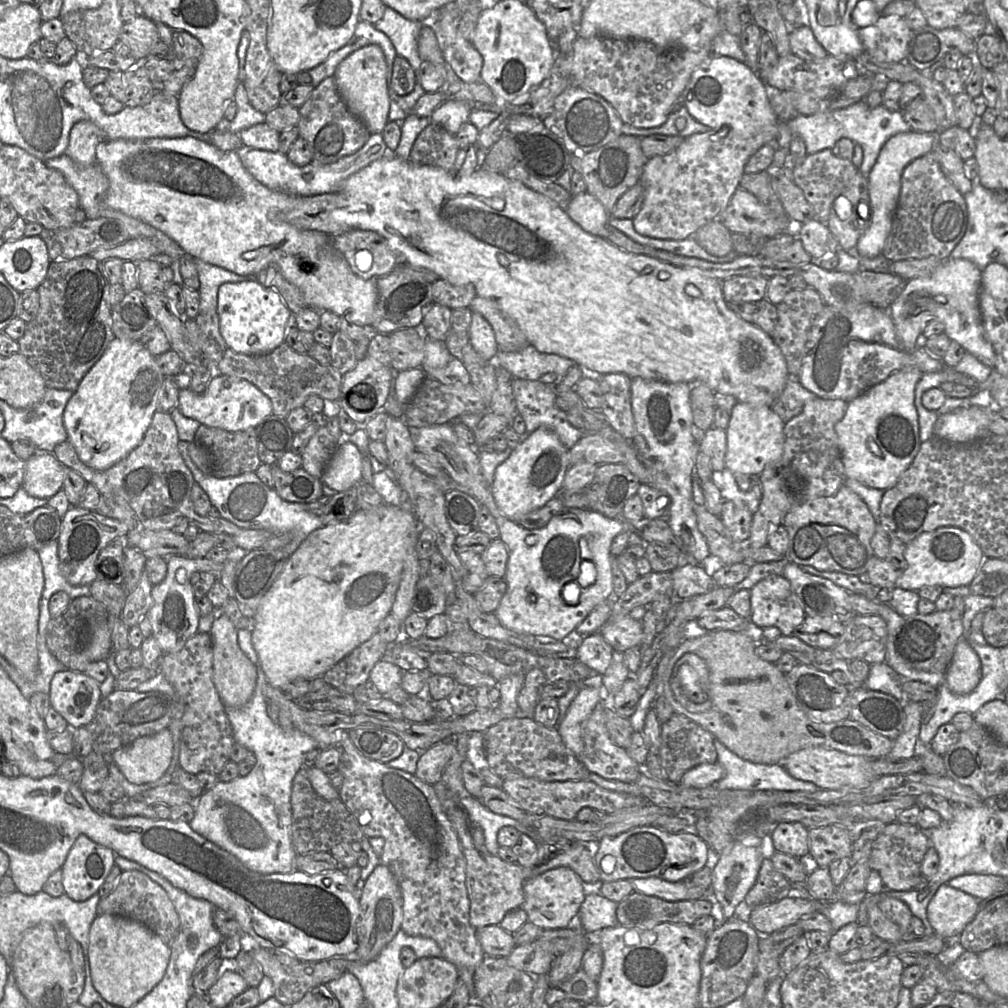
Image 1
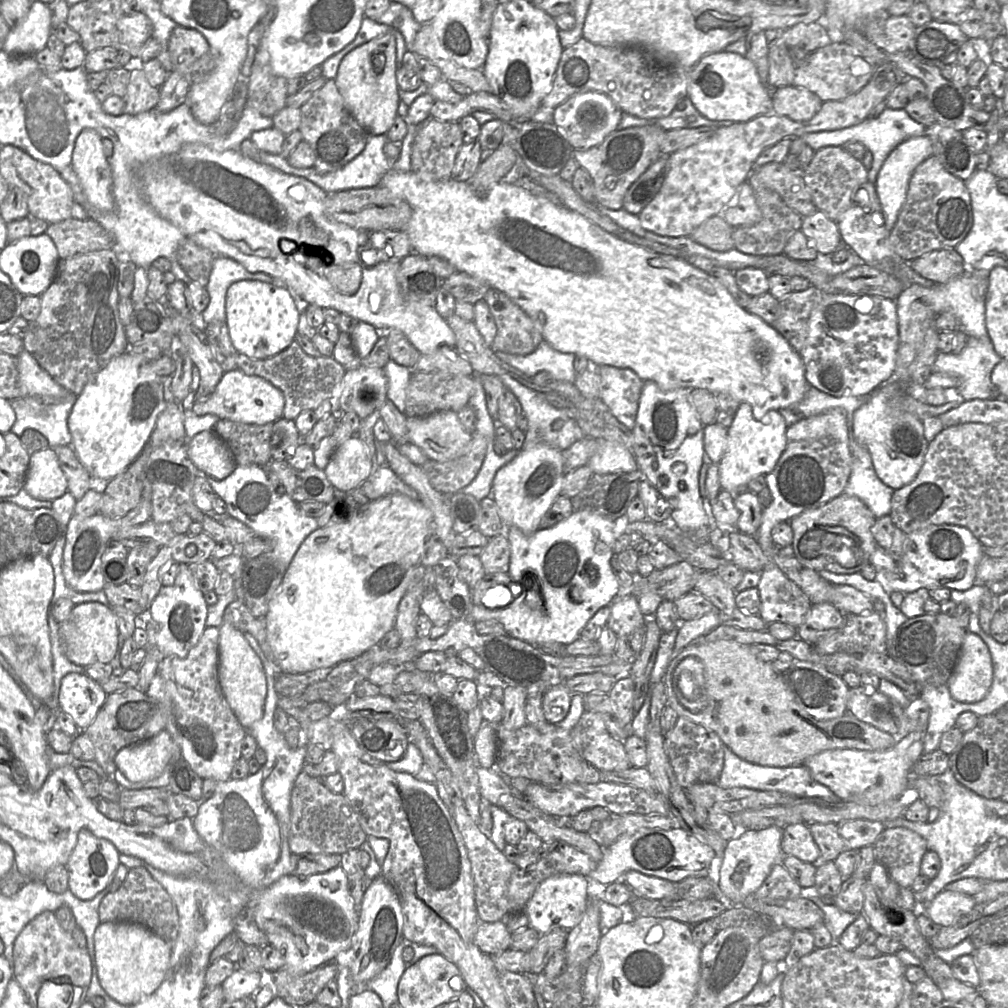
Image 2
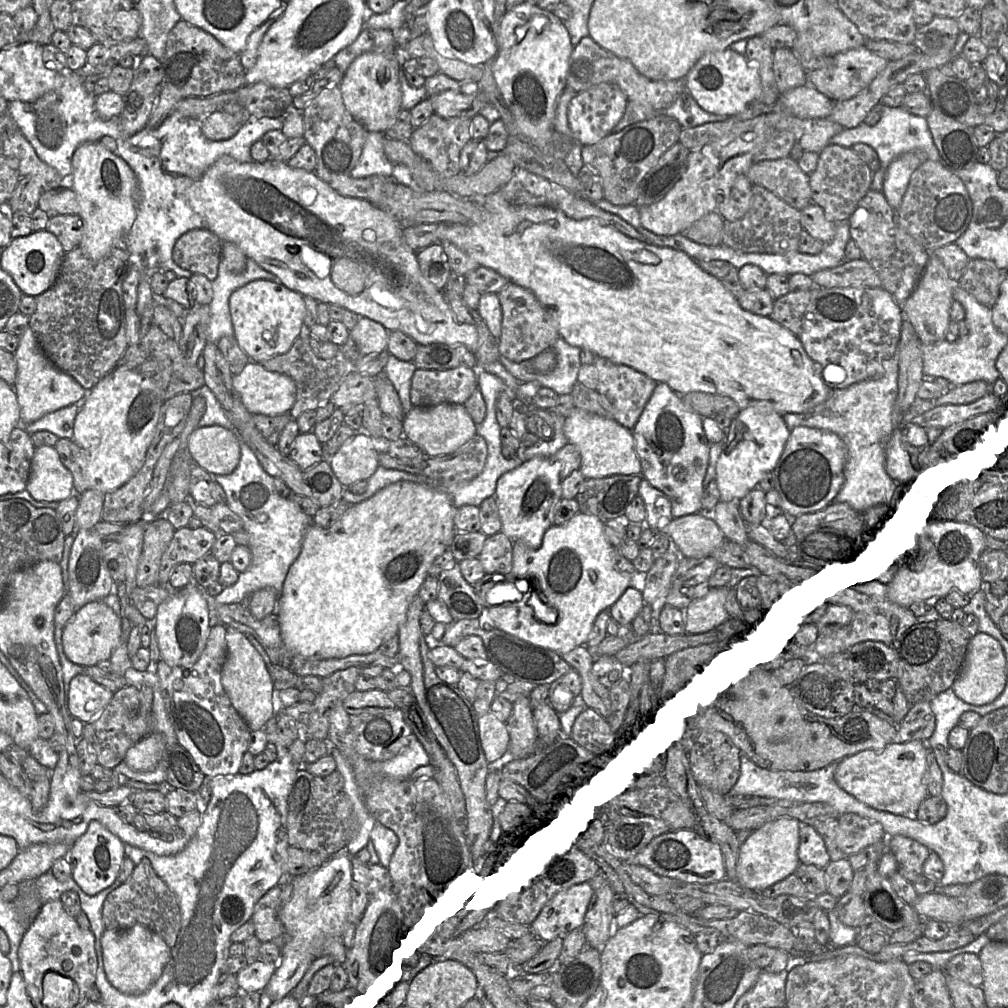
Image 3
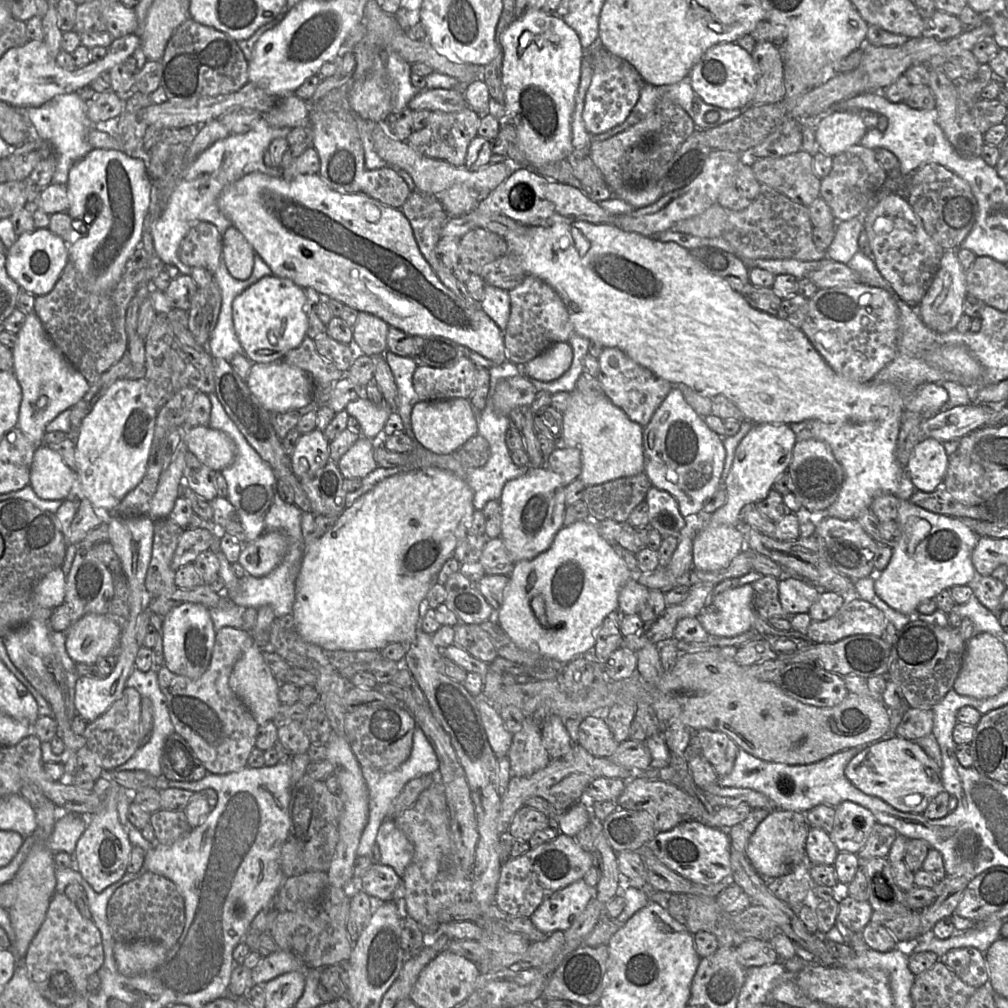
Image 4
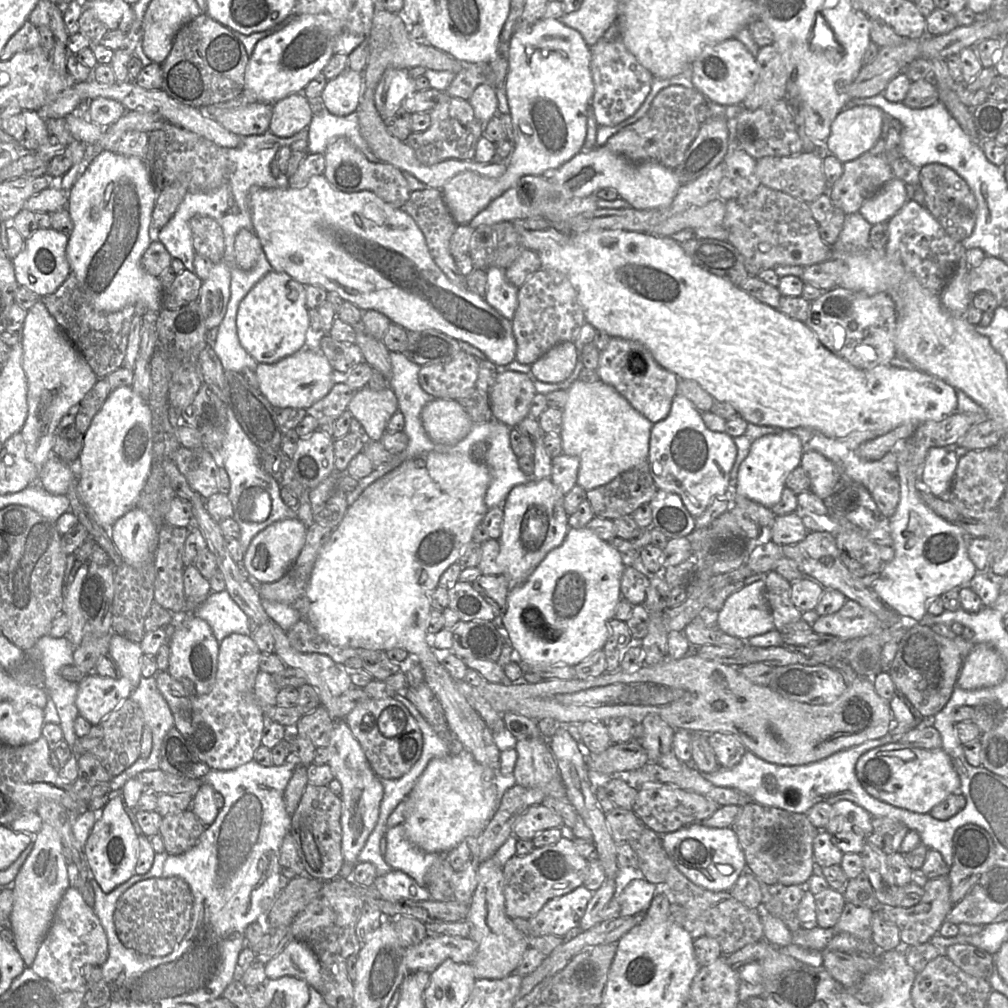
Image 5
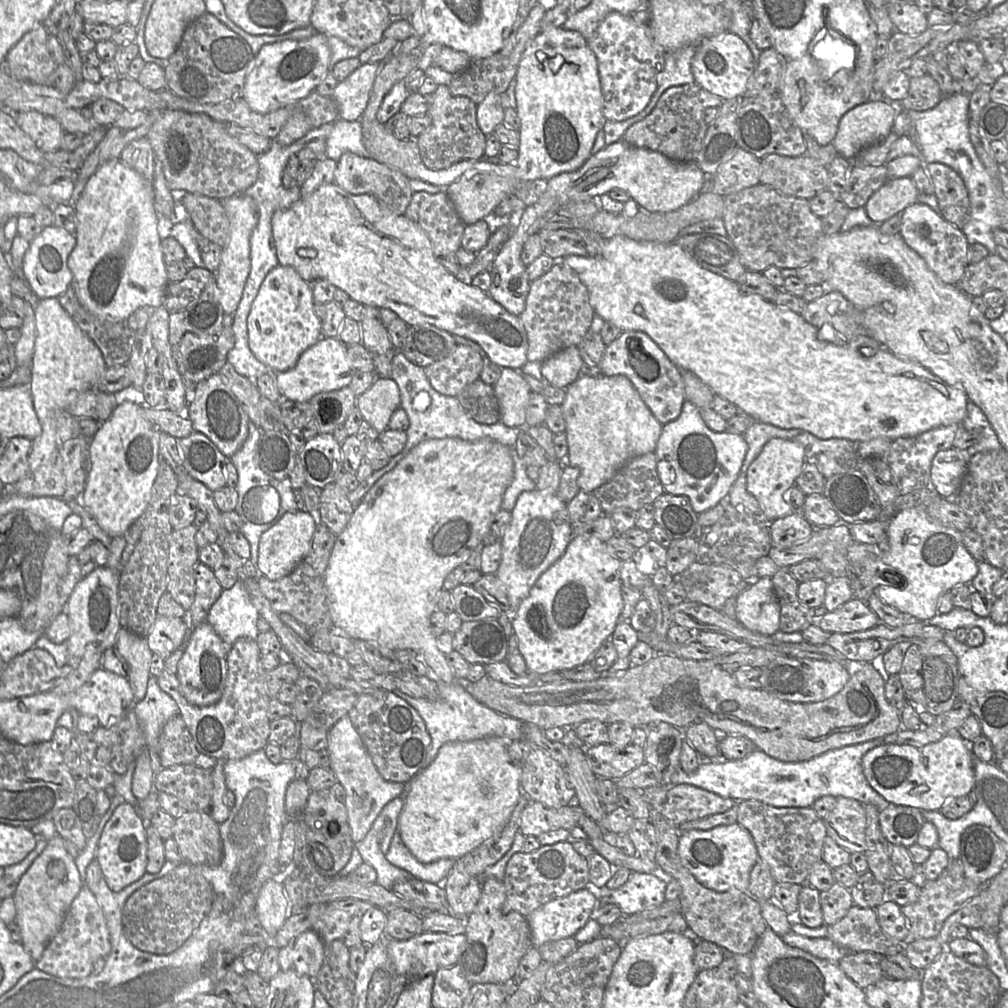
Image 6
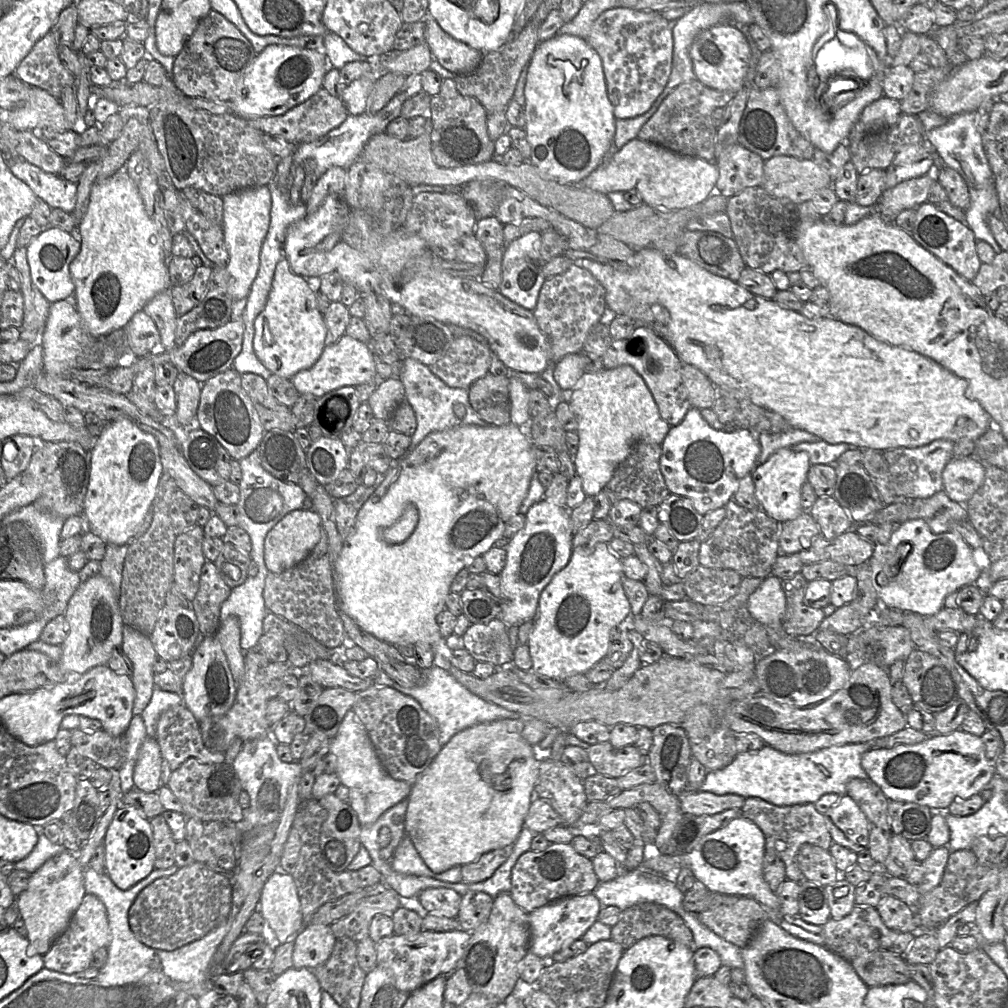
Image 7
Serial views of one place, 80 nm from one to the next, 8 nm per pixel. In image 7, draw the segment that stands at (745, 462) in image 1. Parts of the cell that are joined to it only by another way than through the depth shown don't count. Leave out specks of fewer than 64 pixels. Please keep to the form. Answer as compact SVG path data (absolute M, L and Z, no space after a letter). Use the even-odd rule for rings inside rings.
M790 448L777 450L764 463L758 464L751 472L751 476L759 508L779 523L797 518L803 511L801 488L806 483L810 466L806 452L795 452Z

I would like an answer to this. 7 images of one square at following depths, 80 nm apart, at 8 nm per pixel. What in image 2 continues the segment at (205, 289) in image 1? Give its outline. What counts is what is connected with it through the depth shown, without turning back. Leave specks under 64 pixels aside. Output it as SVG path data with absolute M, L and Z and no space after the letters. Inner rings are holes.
M216 256L209 281L205 286L210 296L210 302L205 310L198 315L198 318L201 318L201 323L207 325L212 321L226 322L227 290L233 283L244 280L271 283L274 282L274 277L263 272L251 273L231 258Z

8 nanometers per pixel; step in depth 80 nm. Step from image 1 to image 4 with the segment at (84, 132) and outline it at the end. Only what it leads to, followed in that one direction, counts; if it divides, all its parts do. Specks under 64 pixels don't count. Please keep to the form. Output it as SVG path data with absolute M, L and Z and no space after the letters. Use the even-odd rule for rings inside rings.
M94 148L78 160L70 169L68 183L70 207L68 214L78 229L84 222L84 230L75 241L68 245L68 257L93 291L107 292L121 279L128 259L136 251L145 230L145 219L150 211L155 188L141 159L133 158L123 151Z

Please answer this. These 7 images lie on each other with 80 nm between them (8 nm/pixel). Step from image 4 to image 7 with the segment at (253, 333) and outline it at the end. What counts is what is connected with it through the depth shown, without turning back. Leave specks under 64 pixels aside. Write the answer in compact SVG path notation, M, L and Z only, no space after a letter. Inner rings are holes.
M283 255L277 264L266 304L254 321L253 348L260 362L272 373L290 379L297 372L312 367L326 346L327 326L317 305L313 281L294 273Z

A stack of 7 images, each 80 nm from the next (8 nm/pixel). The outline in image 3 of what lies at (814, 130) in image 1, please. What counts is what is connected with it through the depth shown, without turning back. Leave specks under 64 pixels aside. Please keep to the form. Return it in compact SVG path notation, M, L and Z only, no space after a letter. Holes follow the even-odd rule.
M883 105L882 116L876 125L869 126L861 123L857 127L843 129L832 137L830 143L848 148L857 143L864 143L873 148L878 155L880 167L873 173L871 188L880 192L882 192L886 169L898 156L910 151L919 150L925 154L928 160L940 162L940 156L933 142L927 118L913 115L903 106L889 107Z

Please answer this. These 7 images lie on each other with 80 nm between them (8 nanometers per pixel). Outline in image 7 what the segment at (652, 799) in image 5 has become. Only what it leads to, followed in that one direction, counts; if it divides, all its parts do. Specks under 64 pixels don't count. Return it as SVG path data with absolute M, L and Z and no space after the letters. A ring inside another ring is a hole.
M686 790L679 797L684 815L711 815L729 809L741 810L746 798L737 794L716 795L701 790Z

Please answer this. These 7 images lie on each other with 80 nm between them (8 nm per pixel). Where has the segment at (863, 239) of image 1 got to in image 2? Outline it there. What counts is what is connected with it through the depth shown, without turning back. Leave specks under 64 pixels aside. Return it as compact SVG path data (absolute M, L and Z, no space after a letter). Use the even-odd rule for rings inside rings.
M926 134L912 137L894 148L881 166L874 185L882 207L884 225L890 232L905 202L909 181L914 170L932 154L933 145Z

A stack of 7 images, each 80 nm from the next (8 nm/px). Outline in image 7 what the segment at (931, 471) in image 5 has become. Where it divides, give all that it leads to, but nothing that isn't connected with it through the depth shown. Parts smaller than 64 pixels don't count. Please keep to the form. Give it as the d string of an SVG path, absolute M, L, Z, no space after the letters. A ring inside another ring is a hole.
M973 456L953 457L945 466L942 479L949 498L965 506L984 482L984 463Z

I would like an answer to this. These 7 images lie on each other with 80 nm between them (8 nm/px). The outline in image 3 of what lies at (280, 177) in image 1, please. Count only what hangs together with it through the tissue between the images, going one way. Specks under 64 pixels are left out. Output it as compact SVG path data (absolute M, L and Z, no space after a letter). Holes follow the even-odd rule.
M383 132L367 133L362 154L351 171L353 178L364 178L372 175L391 177L394 163L384 153L386 137Z

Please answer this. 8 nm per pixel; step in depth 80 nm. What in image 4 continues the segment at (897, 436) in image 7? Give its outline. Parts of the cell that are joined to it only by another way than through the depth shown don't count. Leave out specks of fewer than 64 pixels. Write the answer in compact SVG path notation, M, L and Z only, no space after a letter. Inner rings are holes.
M553 219L547 224L532 226L523 235L506 239L507 254L518 256L527 275L533 275L550 285L564 302L574 333L605 347L616 347L633 361L649 369L656 376L672 385L684 384L707 397L723 396L731 401L742 413L744 420L755 424L786 424L805 420L819 420L829 424L846 422L867 423L885 419L890 413L899 413L900 423L904 410L926 414L926 418L938 413L948 403L949 394L942 383L927 382L915 388L905 399L898 388L887 382L869 381L859 383L837 374L820 356L800 328L777 315L752 308L741 293L731 288L722 277L711 274L689 253L689 250L674 242L660 242L654 237L646 237L634 232L626 232L613 224L594 224L574 219Z

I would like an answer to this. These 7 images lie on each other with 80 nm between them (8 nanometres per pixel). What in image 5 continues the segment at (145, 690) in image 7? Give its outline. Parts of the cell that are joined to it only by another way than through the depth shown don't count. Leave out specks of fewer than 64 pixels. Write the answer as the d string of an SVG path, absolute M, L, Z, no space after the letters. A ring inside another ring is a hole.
M113 634L109 653L117 663L120 673L135 688L142 678L141 660L144 655L140 643L133 642L119 634Z

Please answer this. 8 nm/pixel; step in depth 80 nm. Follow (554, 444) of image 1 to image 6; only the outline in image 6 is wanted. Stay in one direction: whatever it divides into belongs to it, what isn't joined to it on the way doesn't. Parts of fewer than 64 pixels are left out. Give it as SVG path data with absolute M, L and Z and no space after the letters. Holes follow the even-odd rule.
M538 489L522 492L511 515L511 522L500 541L501 563L495 575L505 587L512 613L529 595L541 574L564 554L573 536L573 525L567 504L557 494Z

